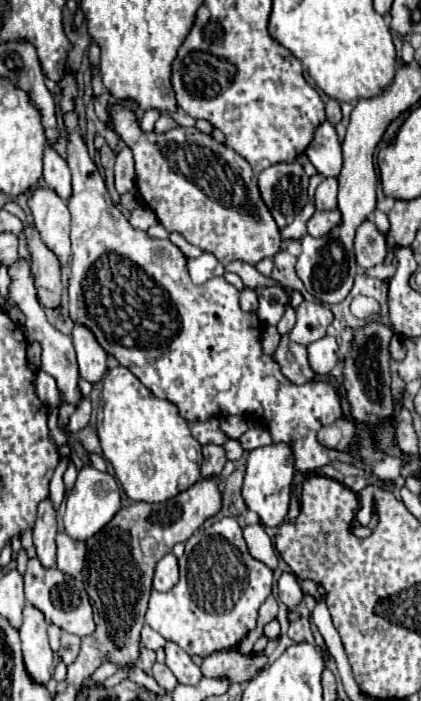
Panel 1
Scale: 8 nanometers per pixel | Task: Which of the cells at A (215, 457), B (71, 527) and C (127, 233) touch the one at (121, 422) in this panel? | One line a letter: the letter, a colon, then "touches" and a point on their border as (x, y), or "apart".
A: touches (202, 461)
B: touches (115, 477)
C: touches (162, 398)

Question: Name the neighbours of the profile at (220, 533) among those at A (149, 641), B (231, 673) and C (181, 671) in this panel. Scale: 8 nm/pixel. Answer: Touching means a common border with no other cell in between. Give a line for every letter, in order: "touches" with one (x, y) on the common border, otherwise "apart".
A: touches (157, 632)
B: touches (220, 648)
C: touches (180, 647)

